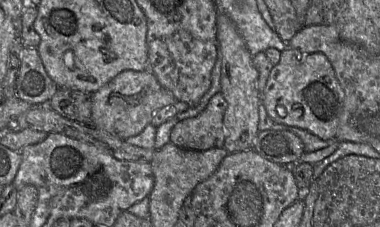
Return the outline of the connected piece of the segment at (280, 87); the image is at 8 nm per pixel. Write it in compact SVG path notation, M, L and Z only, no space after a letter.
M287 47L268 76L262 103L270 118L279 124L309 131L323 140L335 140L344 102L344 91L323 53L301 55Z

